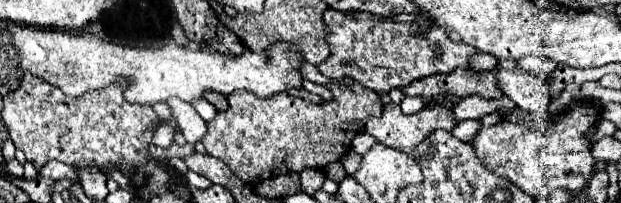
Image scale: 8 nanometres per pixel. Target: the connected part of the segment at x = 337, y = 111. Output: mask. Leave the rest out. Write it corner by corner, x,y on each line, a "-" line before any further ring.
352,82
352,84
326,84
326,88
332,92
332,100
326,100
326,102
322,102
322,104
314,104
314,102
306,102
306,100
302,100
302,98
294,98
294,96
290,96
290,94
274,94
274,96
270,96
270,98
258,98
256,94
252,94
252,92
248,92
248,90
236,90
236,92
232,92
232,94
228,94
226,98
228,98
228,110
224,110
224,112
218,112
210,122
206,122
206,128
208,128
208,132
204,134
204,138
202,138
202,144
204,144
204,148
206,148
206,152
210,154
210,156
214,156
214,158
220,158
222,162
226,162
226,166
242,180
242,182
246,182
246,184
258,184
258,182
264,182
266,178
270,178
270,176
280,176
280,174
290,174
290,172
296,172
296,174
300,174
304,168
314,168
314,170
324,170
330,162
336,162
336,160
340,160
342,158
342,154
344,152
348,152
350,150
350,146
352,146
352,140
354,140
354,136
356,134
360,134
362,130
364,130
364,126
366,126
366,120
368,118
372,118
372,116
382,116
382,110
384,110
384,104
382,104
382,100
380,100
380,96
374,92
374,90
368,90
368,88
364,88
360,82

